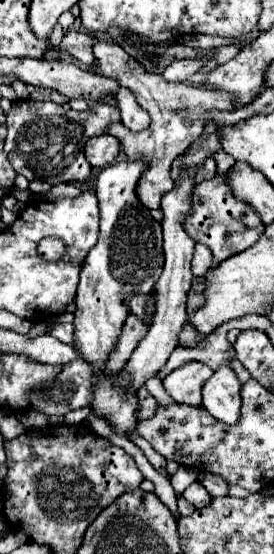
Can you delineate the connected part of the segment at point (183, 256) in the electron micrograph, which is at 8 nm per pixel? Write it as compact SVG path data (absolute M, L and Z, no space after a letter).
M212 133L206 141L202 149L194 149L196 153L190 153L182 159L182 175L180 175L180 183L178 187L174 187L170 193L164 195L162 199L162 211L164 211L164 221L162 221L162 229L164 229L164 255L166 255L166 263L164 263L164 271L156 283L156 315L152 319L150 331L148 335L138 343L138 347L134 349L130 361L126 363L124 373L120 373L122 379L128 379L128 385L132 389L138 389L140 385L144 385L150 377L154 377L158 373L158 369L166 363L166 359L170 357L170 353L176 349L178 345L178 333L182 331L182 325L186 321L186 299L188 299L188 291L192 285L192 271L190 271L190 261L192 261L192 253L194 253L194 243L188 233L184 233L182 229L182 219L184 219L184 211L190 209L190 201L188 197L192 195L194 189L194 181L192 181L192 169L196 169L196 165L202 165L202 161L206 157L212 155L212 151L220 149L220 133Z

